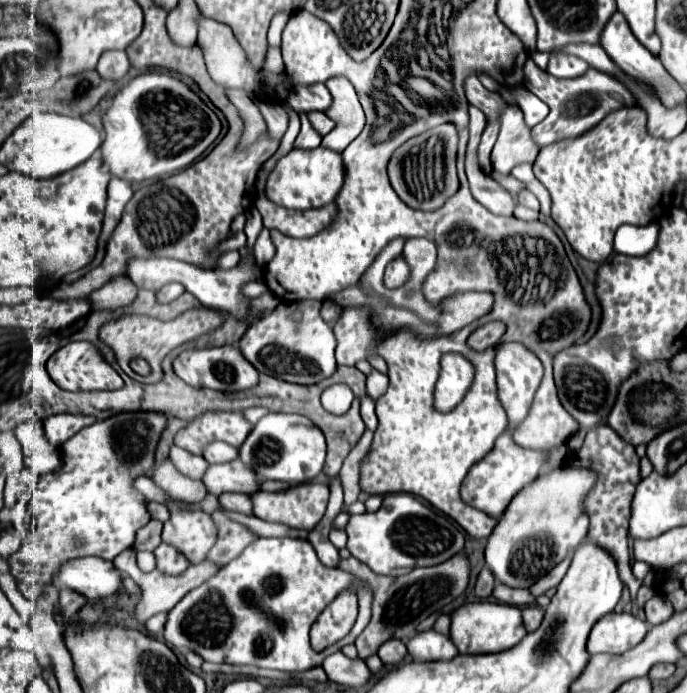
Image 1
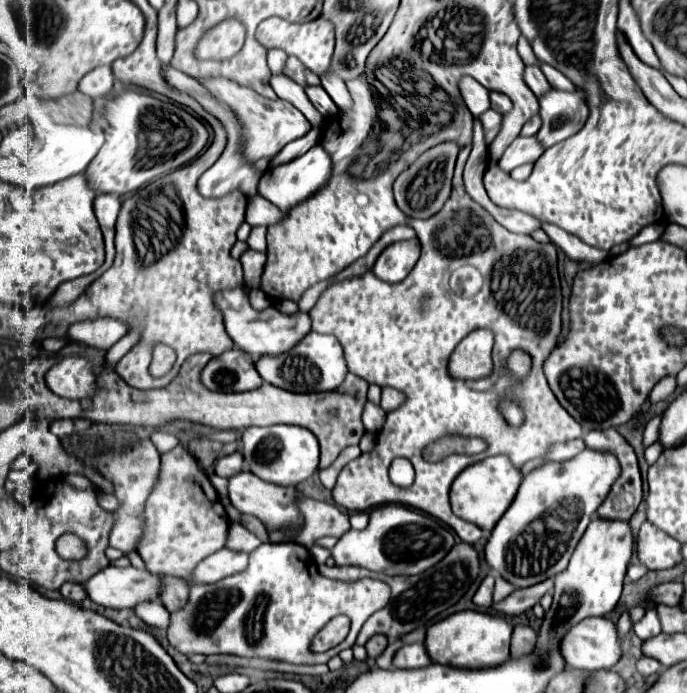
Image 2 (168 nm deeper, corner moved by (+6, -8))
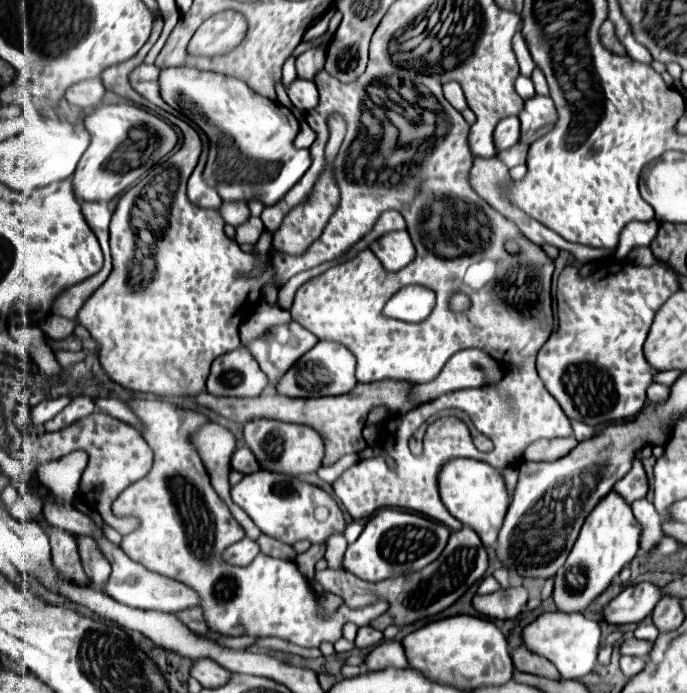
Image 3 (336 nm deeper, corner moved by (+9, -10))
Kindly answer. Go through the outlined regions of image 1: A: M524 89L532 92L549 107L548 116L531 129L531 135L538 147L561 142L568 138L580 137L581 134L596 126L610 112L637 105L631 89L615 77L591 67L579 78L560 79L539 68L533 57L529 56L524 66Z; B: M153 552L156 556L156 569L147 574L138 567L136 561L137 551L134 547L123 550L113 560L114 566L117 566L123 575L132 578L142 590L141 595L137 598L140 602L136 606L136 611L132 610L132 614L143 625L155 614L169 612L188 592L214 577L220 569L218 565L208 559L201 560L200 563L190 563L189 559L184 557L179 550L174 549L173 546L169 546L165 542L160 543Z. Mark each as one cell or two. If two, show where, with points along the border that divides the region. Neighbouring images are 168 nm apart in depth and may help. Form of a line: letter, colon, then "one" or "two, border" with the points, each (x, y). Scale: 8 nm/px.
A: one
B: two, border (191, 563), (178, 575), (167, 575), (156, 569)

